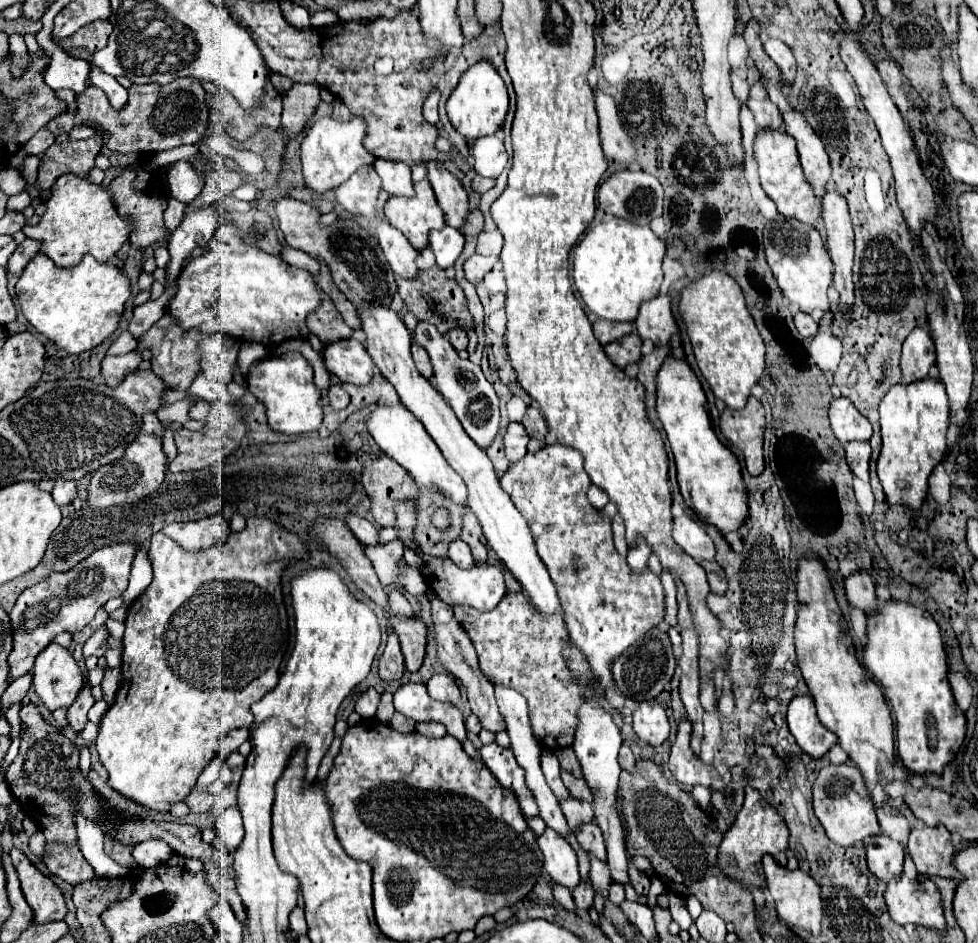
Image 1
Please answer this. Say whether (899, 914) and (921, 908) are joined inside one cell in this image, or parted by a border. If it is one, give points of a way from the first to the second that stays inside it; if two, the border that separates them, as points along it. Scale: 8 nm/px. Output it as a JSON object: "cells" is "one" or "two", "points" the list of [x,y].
{"cells":"one","points":[[910,913]]}

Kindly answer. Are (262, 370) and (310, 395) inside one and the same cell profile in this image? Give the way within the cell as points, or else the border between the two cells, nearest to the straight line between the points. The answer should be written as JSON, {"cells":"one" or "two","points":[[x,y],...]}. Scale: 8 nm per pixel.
{"cells":"one","points":[[284,386]]}

